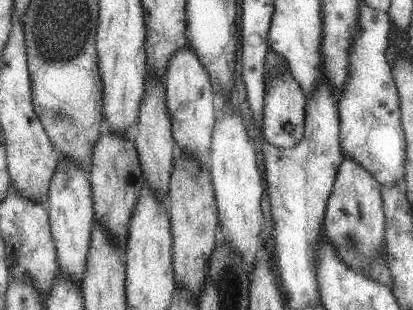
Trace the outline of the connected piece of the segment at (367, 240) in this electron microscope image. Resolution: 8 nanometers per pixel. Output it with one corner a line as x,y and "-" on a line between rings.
345,156
337,167
324,208
321,233
335,247
340,261
355,271
361,272
371,258
383,252
384,216
380,187
361,165

